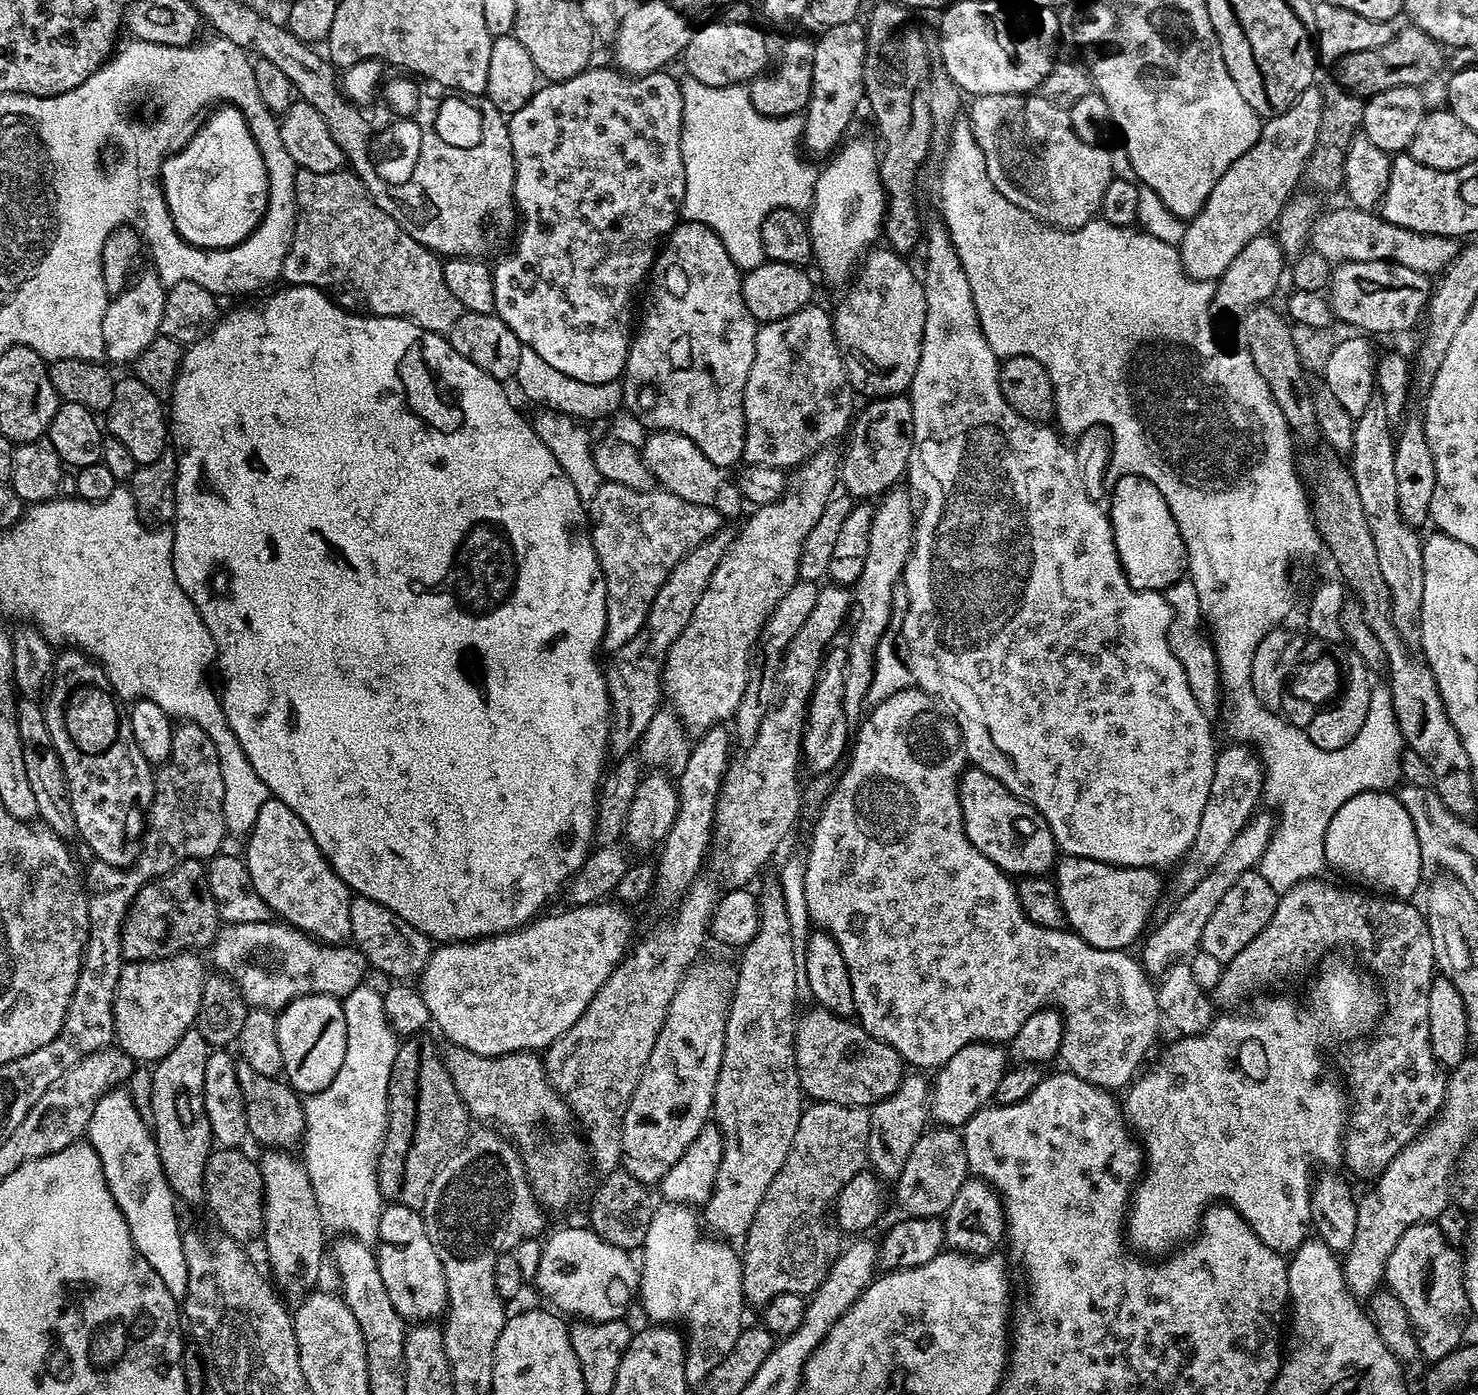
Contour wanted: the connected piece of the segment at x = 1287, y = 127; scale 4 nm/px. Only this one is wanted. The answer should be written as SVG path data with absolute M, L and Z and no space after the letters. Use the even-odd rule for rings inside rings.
M1319 87L1302 90L1300 97L1282 114L1263 121L1254 146L1218 178L1200 213L1187 221L1178 245L1180 265L1191 280L1219 280L1246 242L1265 235L1271 229L1268 227L1279 221L1284 203L1297 191L1299 184L1296 183L1305 179L1304 167L1318 142L1323 101L1324 94Z

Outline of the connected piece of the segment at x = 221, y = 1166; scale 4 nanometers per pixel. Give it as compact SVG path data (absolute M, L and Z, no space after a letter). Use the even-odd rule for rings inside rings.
M217 1147L208 1155L204 1171L204 1198L214 1219L220 1223L219 1231L231 1240L249 1242L264 1230L264 1183L259 1163L240 1148Z

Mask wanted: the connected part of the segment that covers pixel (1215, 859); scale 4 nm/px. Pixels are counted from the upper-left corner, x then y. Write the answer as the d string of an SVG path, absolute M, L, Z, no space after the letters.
M1248 746L1228 747L1232 748L1219 749L1214 778L1210 782L1210 794L1202 810L1202 822L1198 822L1196 840L1192 843L1190 855L1179 861L1172 881L1169 884L1167 881L1166 889L1154 909L1157 921L1165 920L1172 908L1178 906L1178 902L1182 902L1182 898L1186 898L1186 894L1190 894L1190 890L1194 890L1194 886L1198 886L1198 882L1202 882L1202 878L1206 878L1214 866L1218 866L1218 862L1222 862L1222 854L1226 854L1230 842L1238 838L1242 826L1257 811L1256 802L1261 801L1264 784L1264 769L1259 755Z

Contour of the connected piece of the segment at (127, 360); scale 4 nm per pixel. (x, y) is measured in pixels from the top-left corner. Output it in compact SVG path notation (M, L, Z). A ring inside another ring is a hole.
M147 270L128 284L117 296L111 297L104 305L102 318L102 342L105 357L116 364L131 365L160 335L162 310L168 297L166 286L160 281L155 270Z

